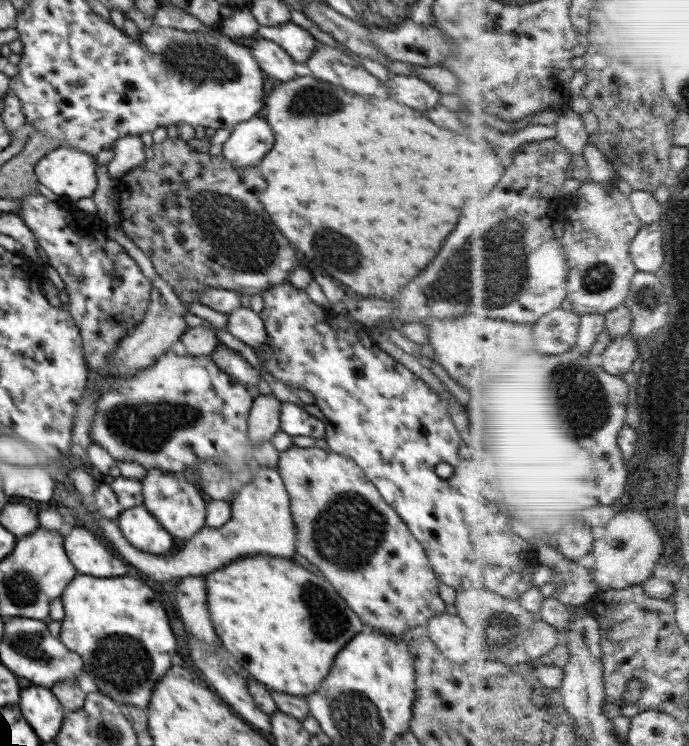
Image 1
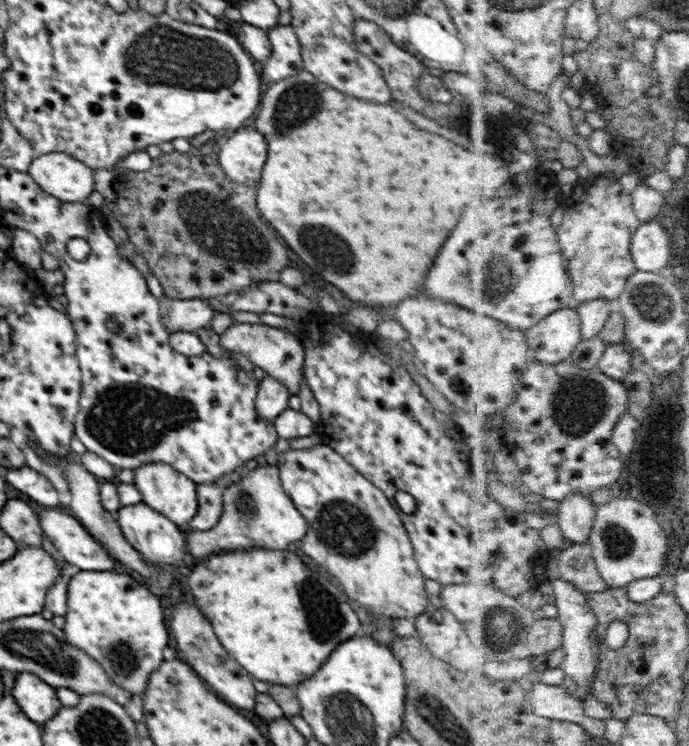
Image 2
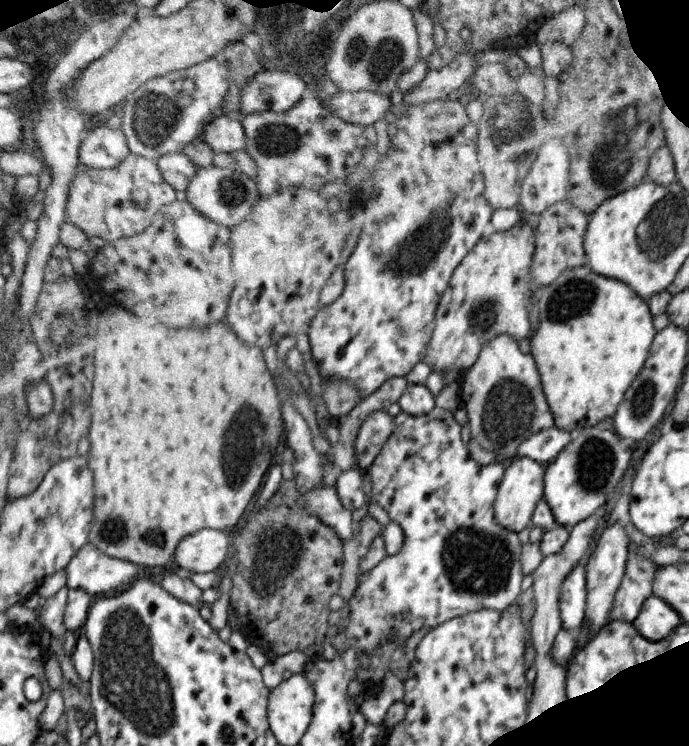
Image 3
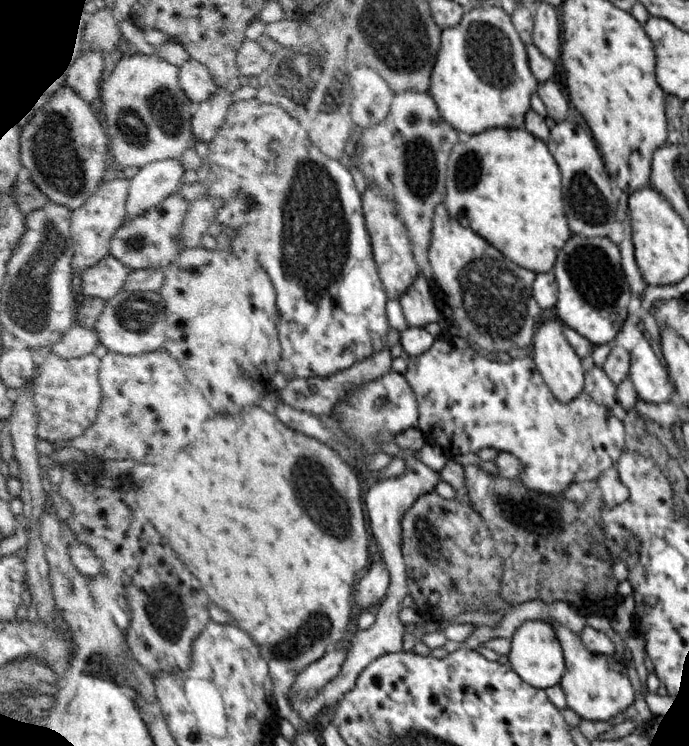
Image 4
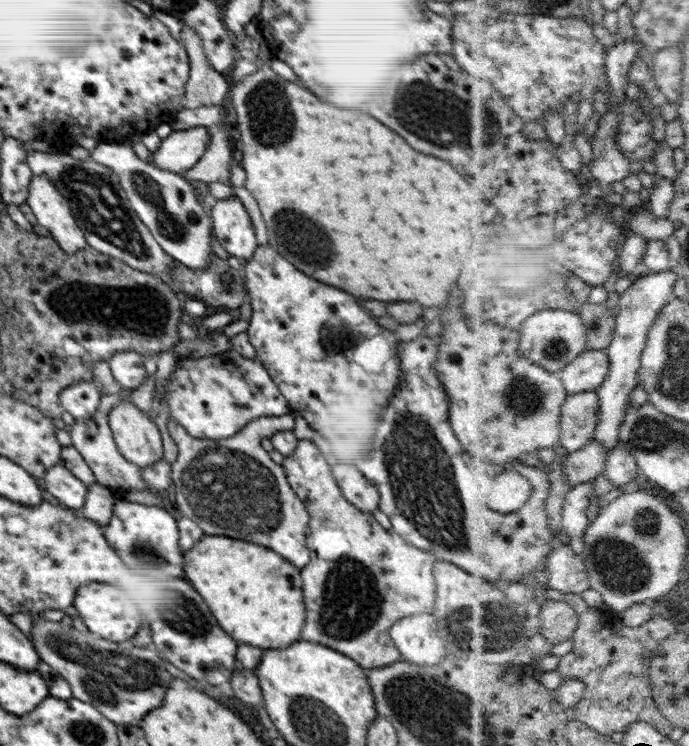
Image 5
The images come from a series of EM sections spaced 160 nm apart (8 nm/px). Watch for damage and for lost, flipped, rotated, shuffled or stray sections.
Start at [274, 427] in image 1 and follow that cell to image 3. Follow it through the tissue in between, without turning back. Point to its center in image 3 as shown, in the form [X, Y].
[371, 434]

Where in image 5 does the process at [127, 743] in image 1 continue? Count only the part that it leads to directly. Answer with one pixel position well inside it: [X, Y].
[58, 732]

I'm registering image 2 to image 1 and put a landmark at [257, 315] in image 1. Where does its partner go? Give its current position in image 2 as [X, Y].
[257, 315]

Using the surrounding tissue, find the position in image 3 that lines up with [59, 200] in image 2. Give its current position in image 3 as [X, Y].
[307, 705]

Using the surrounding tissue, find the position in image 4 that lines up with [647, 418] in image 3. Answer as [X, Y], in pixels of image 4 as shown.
[598, 202]

